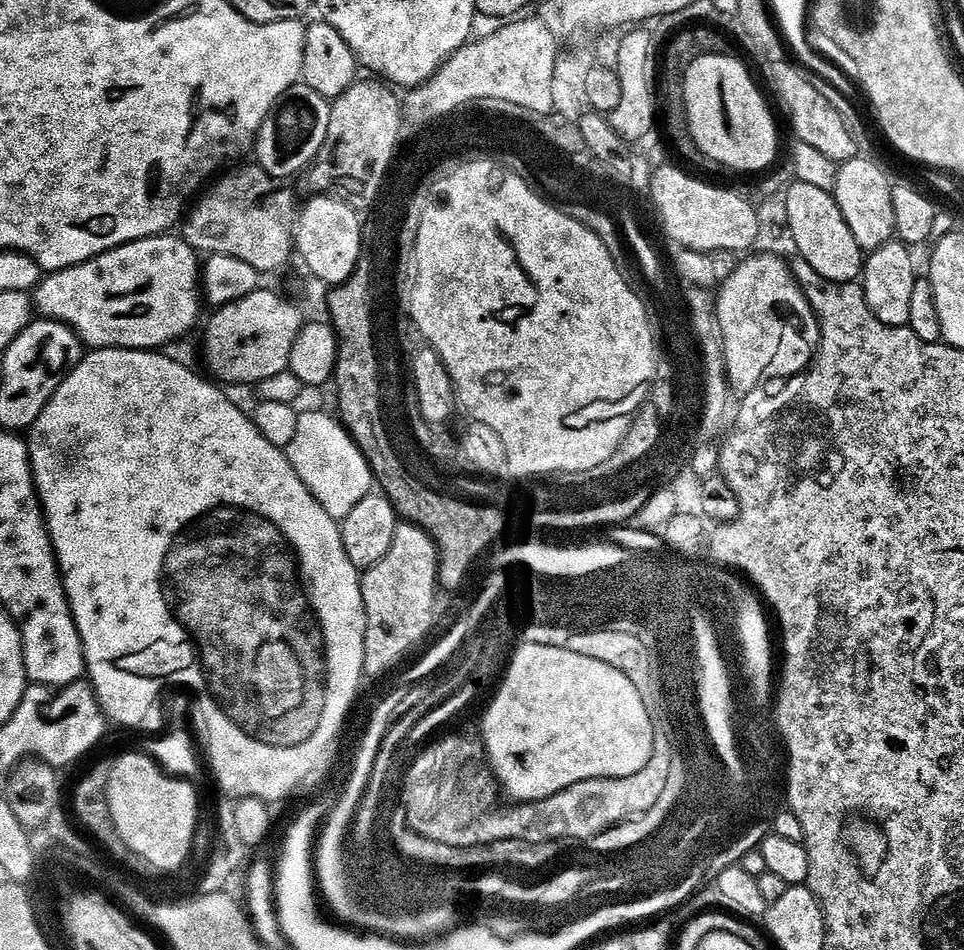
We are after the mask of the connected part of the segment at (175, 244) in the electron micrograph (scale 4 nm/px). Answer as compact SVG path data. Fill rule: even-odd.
M165 234L162 236L148 236L145 240L135 240L129 244L123 244L121 248L111 248L109 252L104 252L100 256L95 256L85 264L76 264L72 268L67 268L61 272L49 272L41 279L34 289L34 308L43 319L57 320L68 325L76 331L80 338L80 343L89 349L98 348L134 348L137 350L160 350L163 344L168 344L171 340L176 340L179 336L190 331L196 324L196 319L200 316L200 306L202 307L201 293L201 269L202 264L197 253L193 252L183 238L176 234Z

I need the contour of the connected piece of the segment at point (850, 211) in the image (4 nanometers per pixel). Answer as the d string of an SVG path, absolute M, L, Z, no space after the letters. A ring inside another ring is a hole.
M859 154L852 161L841 163L836 169L834 195L838 210L842 210L842 218L846 218L850 234L854 234L854 242L858 242L858 246L866 254L893 243L896 223L892 185L893 181L888 180L883 166L867 160L864 154Z

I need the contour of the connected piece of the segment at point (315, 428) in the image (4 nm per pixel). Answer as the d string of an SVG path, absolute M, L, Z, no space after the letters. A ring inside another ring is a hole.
M300 412L298 428L294 430L294 440L286 449L288 461L292 463L298 478L337 522L344 520L362 498L373 495L374 481L372 471L358 446L350 438L343 424L335 415L327 416L324 412Z

